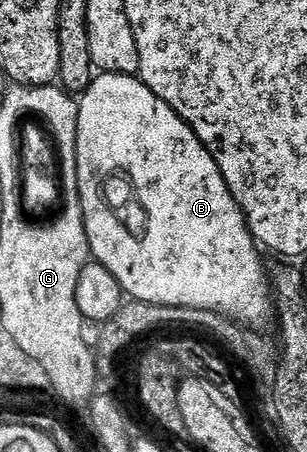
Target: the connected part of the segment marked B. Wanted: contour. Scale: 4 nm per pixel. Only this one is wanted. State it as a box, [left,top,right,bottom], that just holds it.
[76,73,276,325]

